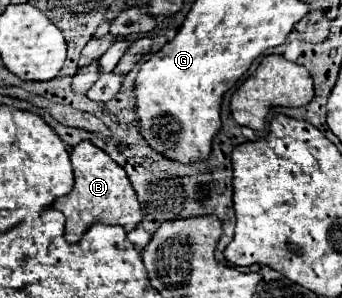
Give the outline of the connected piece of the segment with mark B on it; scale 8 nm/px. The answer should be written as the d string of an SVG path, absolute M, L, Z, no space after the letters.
M82 141L72 147L70 163L74 169L74 189L66 197L58 197L58 201L54 201L54 207L66 217L64 239L68 243L76 243L92 223L110 223L132 231L142 221L144 215L128 175L118 163L110 159L108 153L88 141Z

